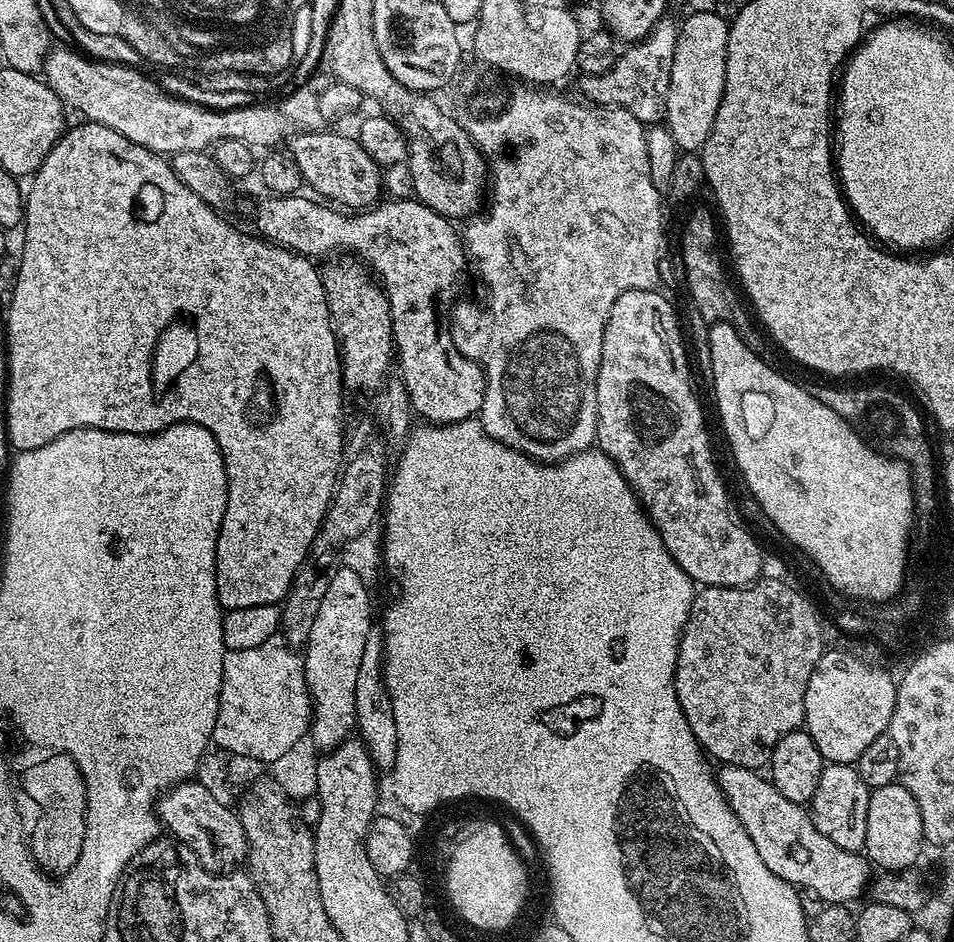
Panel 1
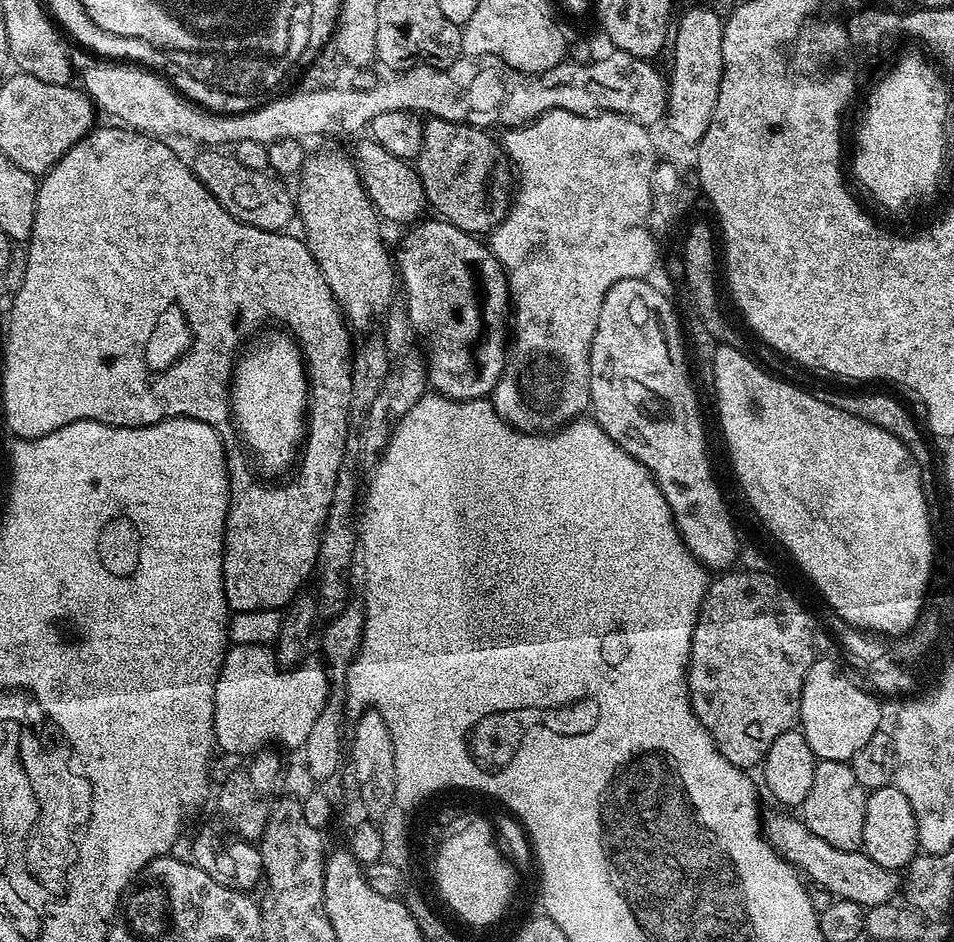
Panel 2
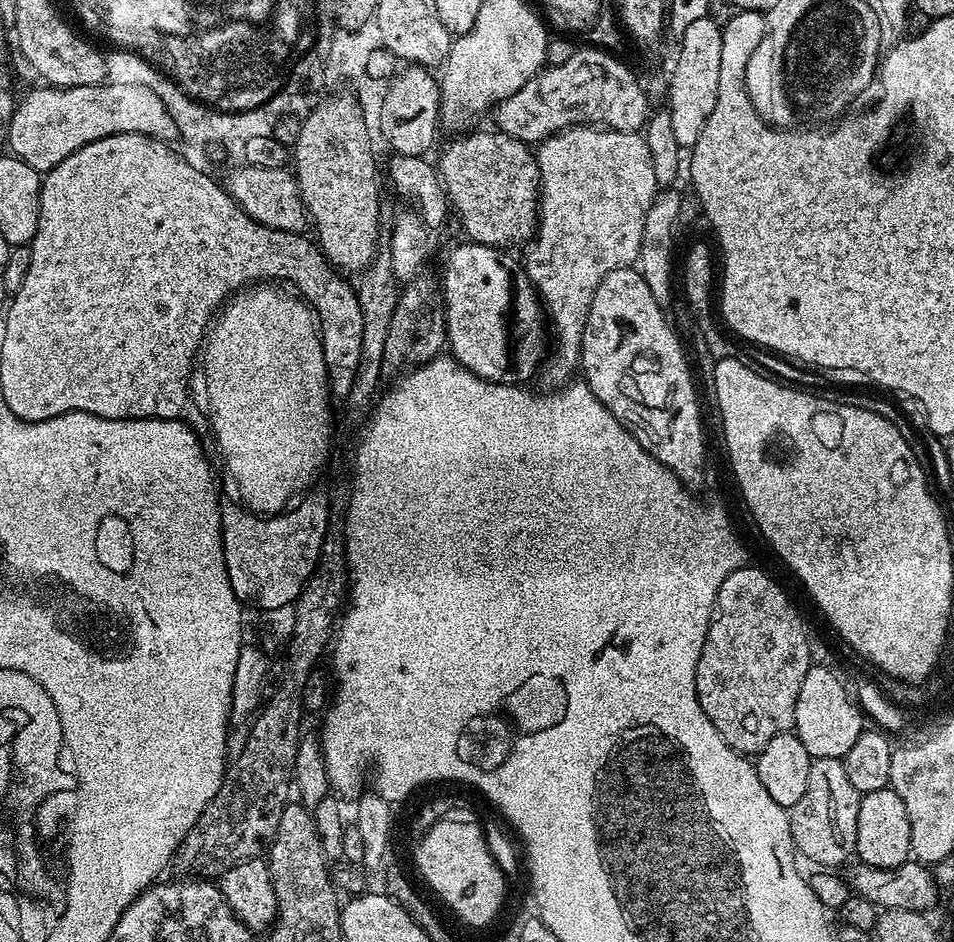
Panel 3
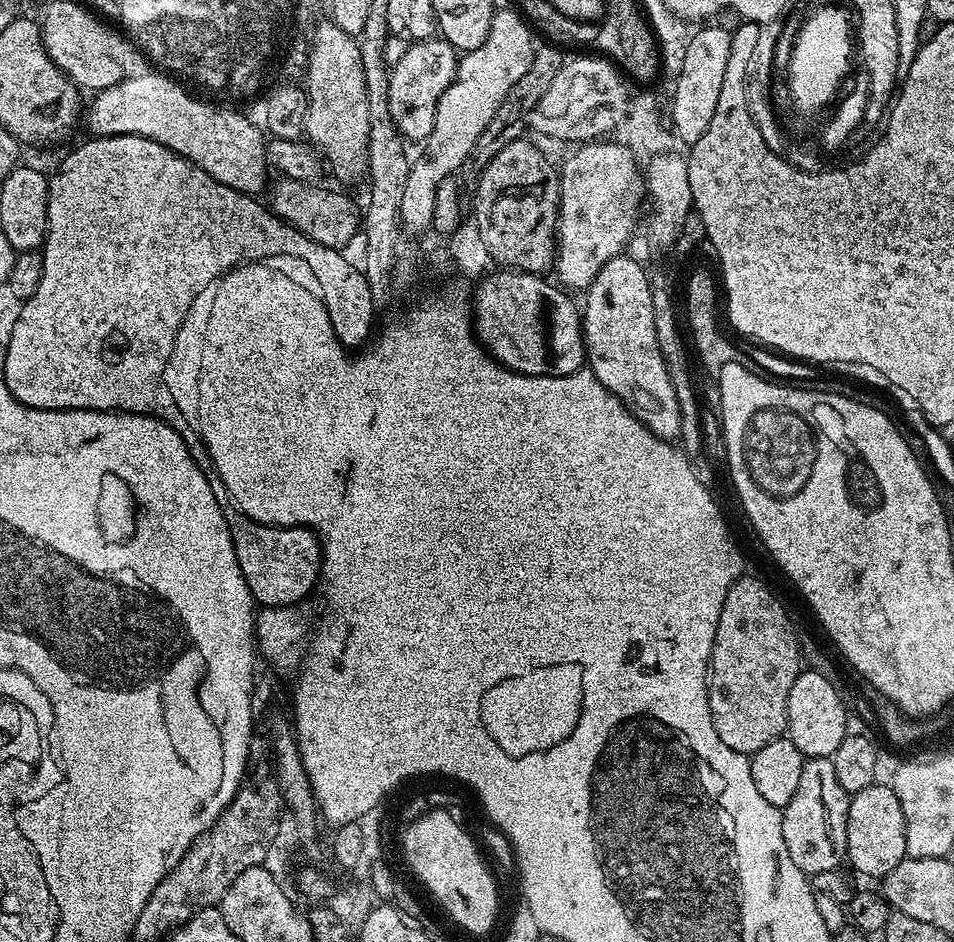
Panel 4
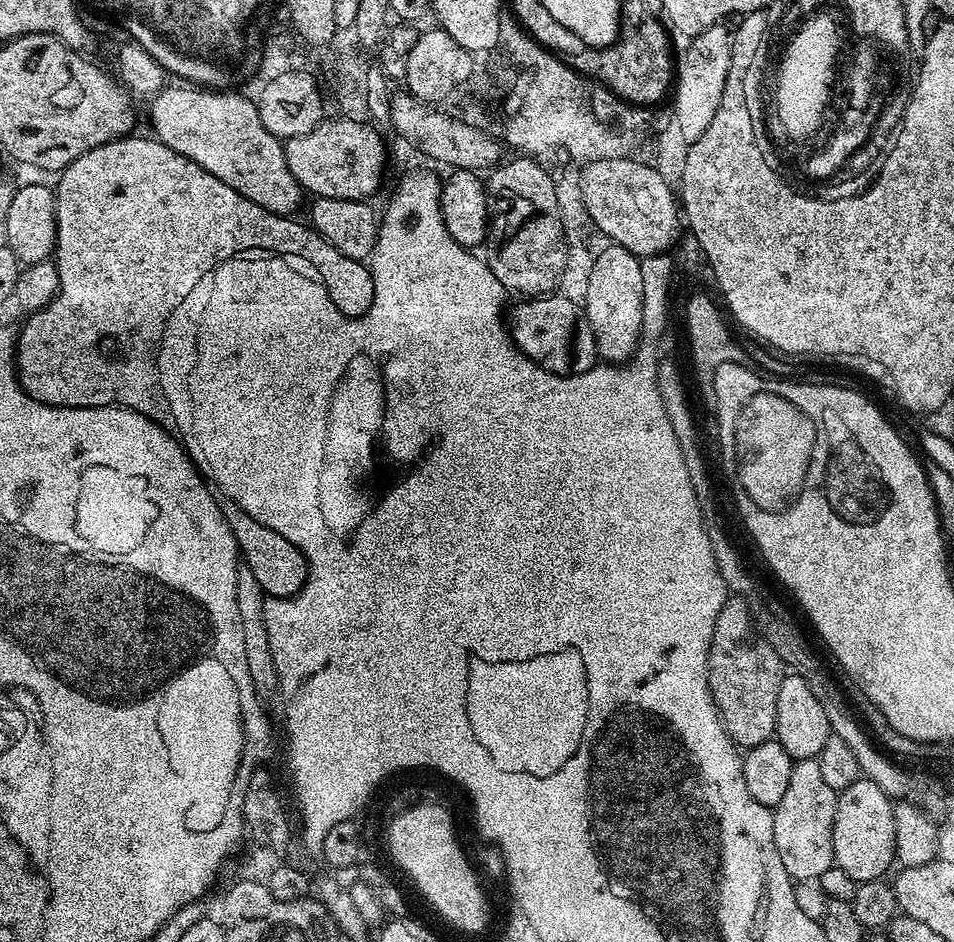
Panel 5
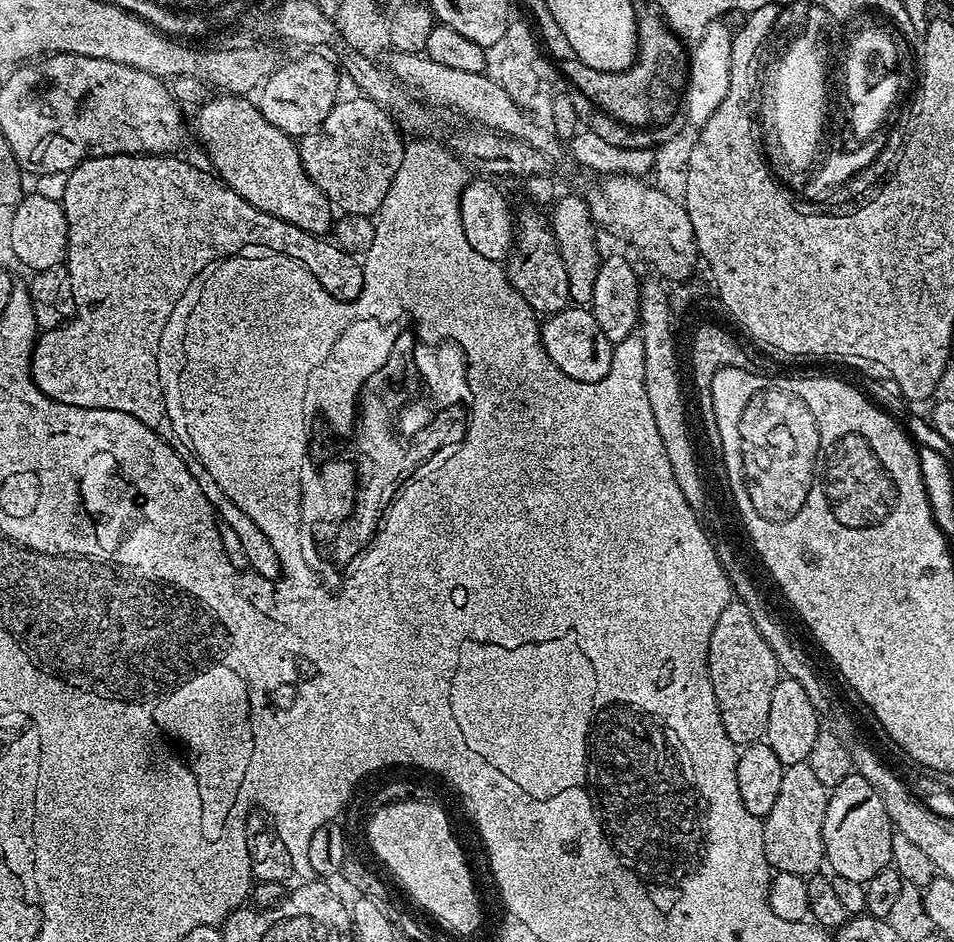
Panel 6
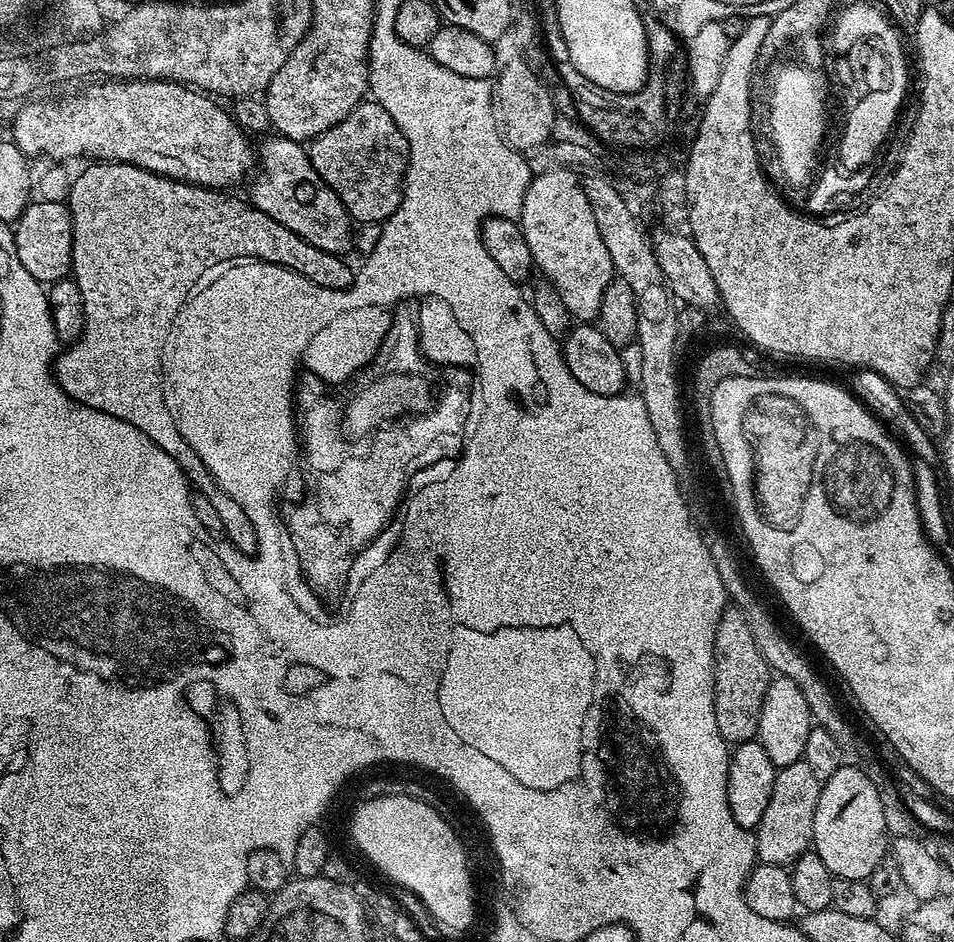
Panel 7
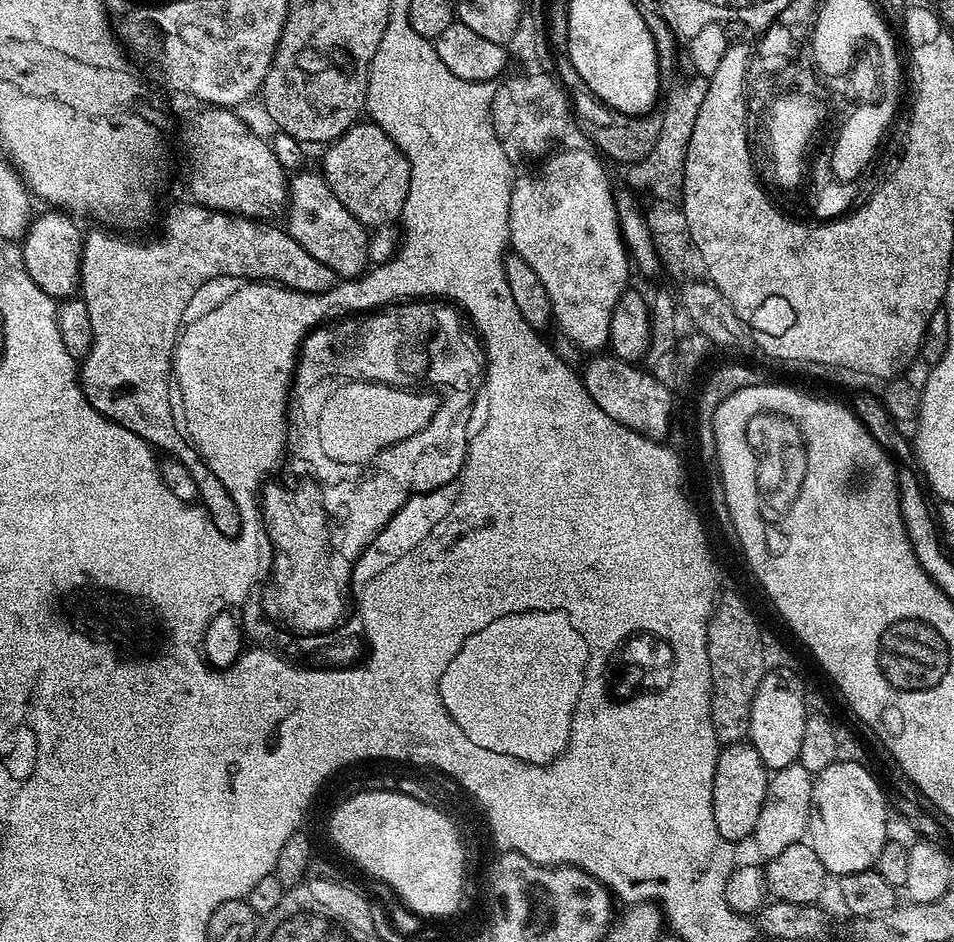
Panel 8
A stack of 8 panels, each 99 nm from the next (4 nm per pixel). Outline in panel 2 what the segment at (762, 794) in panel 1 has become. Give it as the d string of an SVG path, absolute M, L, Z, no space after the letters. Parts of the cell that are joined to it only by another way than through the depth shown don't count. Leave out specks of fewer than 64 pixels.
M776 810L763 817L762 835L782 860L788 861L797 873L803 874L817 888L825 888L837 900L858 902L864 909L882 906L893 899L892 896L901 891L902 876L899 871L878 866L861 850L838 850L838 846L830 846L830 842L822 842L818 834L814 834L804 825L803 819L787 816L787 811Z

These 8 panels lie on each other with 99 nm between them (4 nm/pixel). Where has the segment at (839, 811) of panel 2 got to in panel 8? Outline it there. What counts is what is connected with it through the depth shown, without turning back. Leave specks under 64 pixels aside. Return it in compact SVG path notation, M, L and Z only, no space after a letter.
M798 762L777 768L769 775L766 798L762 802L762 811L758 814L758 826L754 826L751 835L764 858L782 854L782 850L801 843L808 836L813 779L813 772Z

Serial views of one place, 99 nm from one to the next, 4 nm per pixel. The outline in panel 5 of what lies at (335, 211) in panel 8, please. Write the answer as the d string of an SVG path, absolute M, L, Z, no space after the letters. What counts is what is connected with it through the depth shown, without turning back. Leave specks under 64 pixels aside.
M165 87L155 93L151 101L155 139L170 146L170 150L198 162L202 170L238 190L242 198L250 198L250 202L279 216L292 216L306 193L286 166L283 143L262 126L255 99L247 100L236 90L180 87L184 88Z

